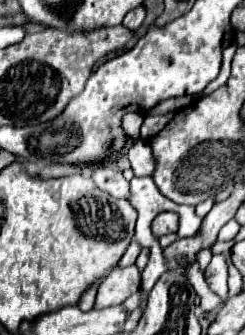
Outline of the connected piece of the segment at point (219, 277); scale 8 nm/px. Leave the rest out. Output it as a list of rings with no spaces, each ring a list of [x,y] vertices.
[[[224,253],[212,257],[204,275],[206,275],[206,281],[208,281],[210,289],[216,295],[222,295],[222,299],[228,299],[228,283],[226,283],[228,281],[228,263],[226,263]]]

